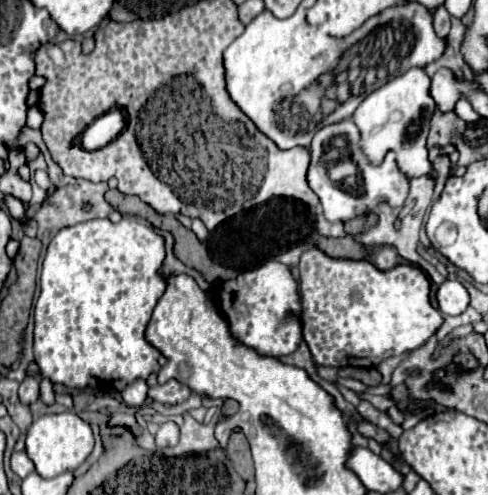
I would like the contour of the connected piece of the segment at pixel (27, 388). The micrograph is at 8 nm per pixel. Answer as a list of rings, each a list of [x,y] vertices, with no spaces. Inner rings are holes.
[[[25,377],[25,381],[19,387],[19,399],[25,405],[31,405],[39,397],[39,383],[33,377]]]

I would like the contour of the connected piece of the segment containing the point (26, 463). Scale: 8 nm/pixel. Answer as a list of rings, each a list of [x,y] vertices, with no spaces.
[[[13,451],[13,455],[11,455],[11,469],[13,469],[13,473],[17,473],[21,479],[25,477],[25,475],[29,475],[35,467],[33,467],[33,461],[27,457],[27,453],[25,451]]]

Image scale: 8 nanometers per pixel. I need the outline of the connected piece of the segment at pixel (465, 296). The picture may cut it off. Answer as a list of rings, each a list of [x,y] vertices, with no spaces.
[[[445,279],[439,285],[439,289],[437,289],[437,303],[439,303],[439,309],[443,313],[459,315],[469,305],[469,293],[467,293],[467,289],[459,281]]]

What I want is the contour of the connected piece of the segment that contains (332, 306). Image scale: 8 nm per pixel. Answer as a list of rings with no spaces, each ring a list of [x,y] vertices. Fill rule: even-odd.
[[[309,247],[301,255],[299,271],[303,295],[303,339],[315,365],[371,369],[389,357],[417,349],[443,323],[441,313],[429,301],[431,283],[417,265],[397,265],[389,271],[381,271],[367,259],[335,259],[319,247]]]

